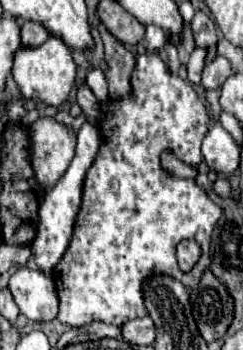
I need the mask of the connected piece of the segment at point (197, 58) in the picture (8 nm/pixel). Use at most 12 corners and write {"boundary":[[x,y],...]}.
{"boundary":[[195,49],[187,63],[189,81],[201,83],[203,49]]}

